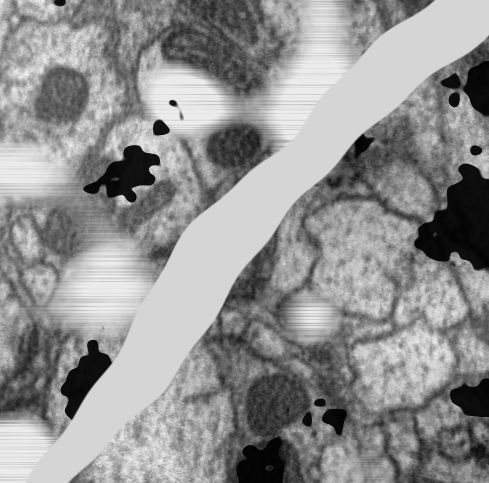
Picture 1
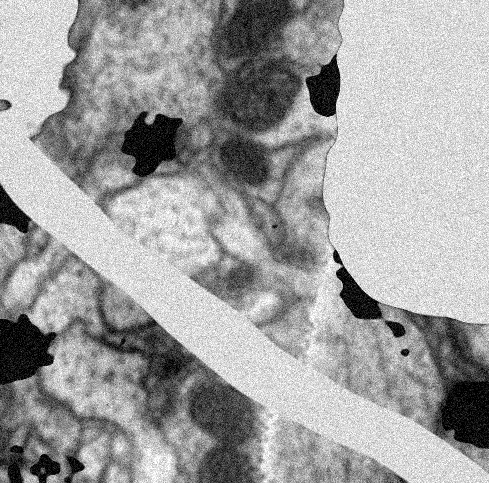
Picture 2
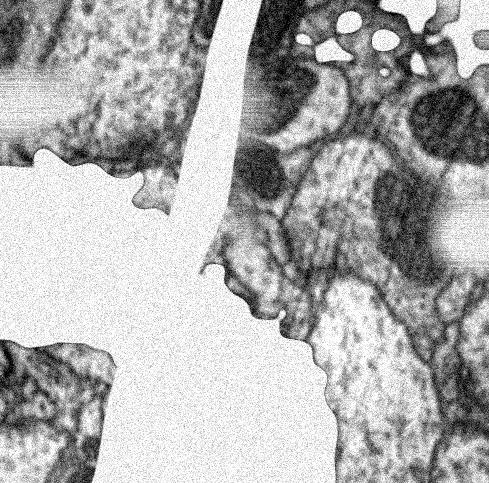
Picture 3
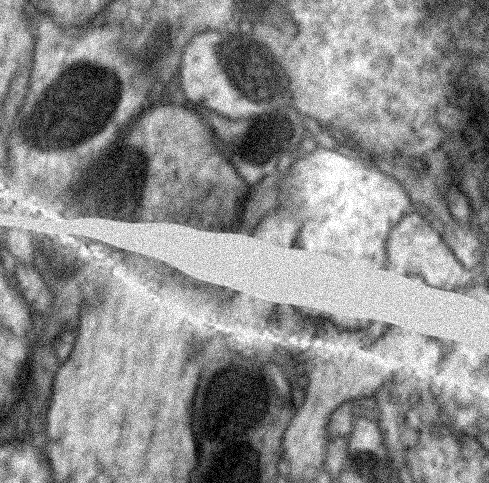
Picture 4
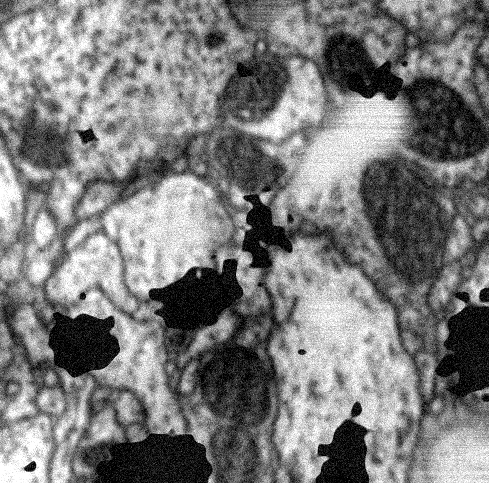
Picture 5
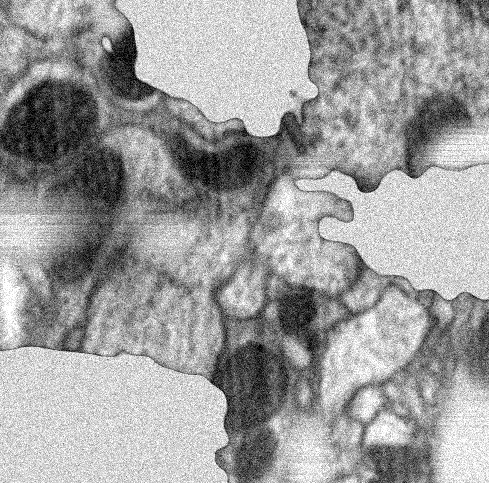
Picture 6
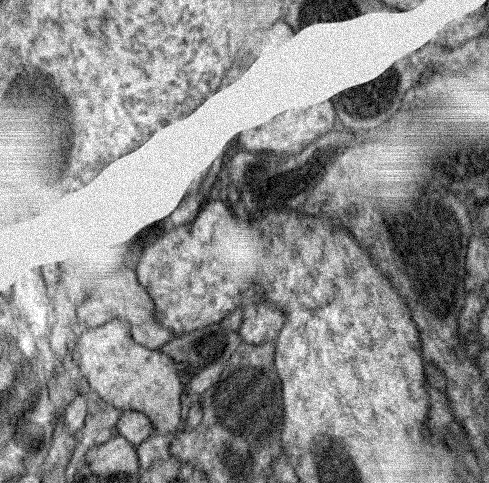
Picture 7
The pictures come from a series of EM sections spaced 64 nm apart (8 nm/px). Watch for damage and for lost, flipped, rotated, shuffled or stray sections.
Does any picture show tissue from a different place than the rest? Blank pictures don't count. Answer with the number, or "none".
none

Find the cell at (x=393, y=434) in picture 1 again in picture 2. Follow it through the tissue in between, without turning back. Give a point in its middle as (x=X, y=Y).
(x=93, y=459)

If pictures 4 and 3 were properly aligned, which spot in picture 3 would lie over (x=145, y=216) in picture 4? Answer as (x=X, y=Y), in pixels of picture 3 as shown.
(x=377, y=233)

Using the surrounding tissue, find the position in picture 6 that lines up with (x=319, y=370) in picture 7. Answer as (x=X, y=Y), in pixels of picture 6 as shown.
(x=177, y=355)

